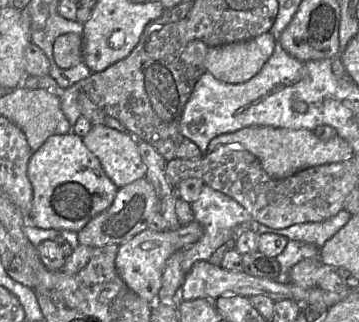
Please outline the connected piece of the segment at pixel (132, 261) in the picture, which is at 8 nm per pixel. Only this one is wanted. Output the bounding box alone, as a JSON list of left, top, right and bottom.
[115,220,203,304]

